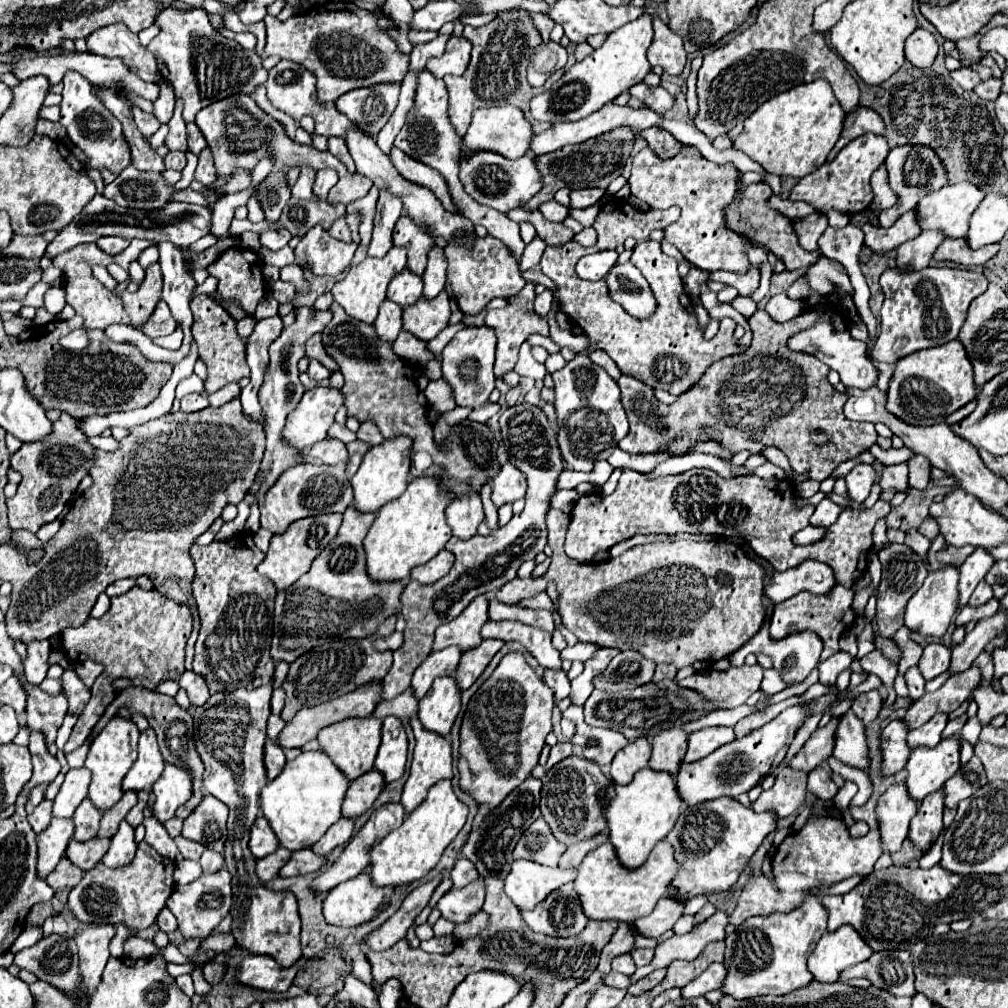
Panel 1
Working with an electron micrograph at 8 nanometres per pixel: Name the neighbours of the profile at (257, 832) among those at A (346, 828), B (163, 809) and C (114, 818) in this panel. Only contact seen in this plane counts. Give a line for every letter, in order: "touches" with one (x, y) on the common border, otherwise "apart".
A: apart
B: apart
C: apart

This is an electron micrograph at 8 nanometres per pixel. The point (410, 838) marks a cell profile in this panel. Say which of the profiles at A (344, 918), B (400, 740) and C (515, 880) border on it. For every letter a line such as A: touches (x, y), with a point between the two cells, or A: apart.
A: touches (376, 884)
B: apart
C: apart

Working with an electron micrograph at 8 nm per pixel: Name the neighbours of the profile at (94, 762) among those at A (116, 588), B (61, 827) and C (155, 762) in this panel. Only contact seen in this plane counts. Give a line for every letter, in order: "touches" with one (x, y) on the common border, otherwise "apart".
A: apart
B: apart
C: touches (132, 764)

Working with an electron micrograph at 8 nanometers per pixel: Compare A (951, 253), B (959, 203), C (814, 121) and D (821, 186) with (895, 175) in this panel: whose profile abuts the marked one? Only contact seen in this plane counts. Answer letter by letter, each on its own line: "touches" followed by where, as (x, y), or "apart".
A: apart
B: touches (927, 193)
C: apart
D: touches (886, 156)

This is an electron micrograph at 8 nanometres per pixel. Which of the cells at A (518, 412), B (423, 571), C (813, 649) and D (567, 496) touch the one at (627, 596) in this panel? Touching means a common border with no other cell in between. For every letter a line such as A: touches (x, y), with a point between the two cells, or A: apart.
A: touches (547, 527)
B: apart
C: touches (747, 641)
D: touches (561, 511)

